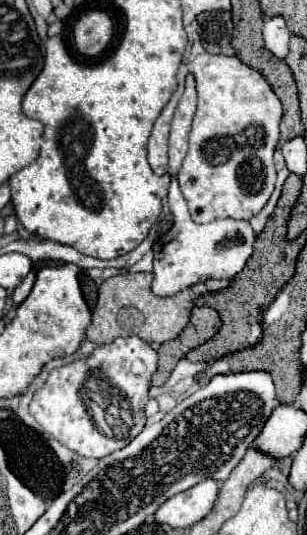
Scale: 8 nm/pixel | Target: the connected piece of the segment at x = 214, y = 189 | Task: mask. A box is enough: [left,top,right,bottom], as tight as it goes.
[178,52,282,222]

